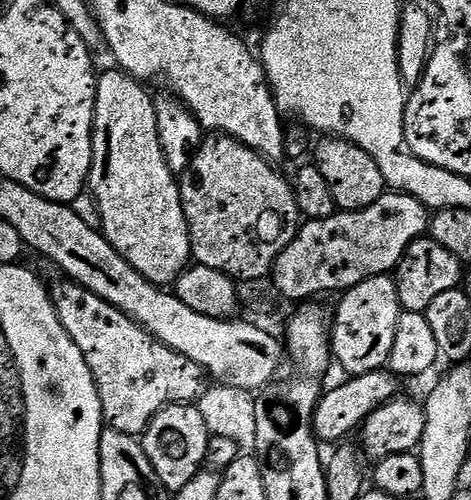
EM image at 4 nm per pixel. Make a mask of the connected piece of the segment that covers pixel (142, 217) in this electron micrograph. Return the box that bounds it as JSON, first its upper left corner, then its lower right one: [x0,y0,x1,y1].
[87,68,193,288]

